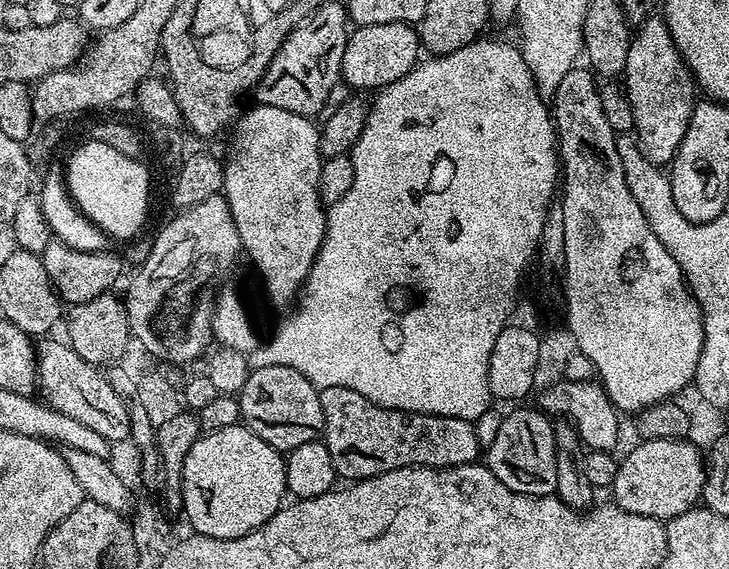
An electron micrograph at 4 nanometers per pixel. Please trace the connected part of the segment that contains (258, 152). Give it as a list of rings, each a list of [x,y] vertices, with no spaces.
[[[259,102],[253,105],[237,115],[231,129],[232,145],[228,148],[228,160],[223,161],[222,195],[230,206],[243,255],[252,259],[257,274],[264,279],[273,306],[287,309],[304,287],[312,265],[310,258],[316,257],[324,237],[326,208],[320,203],[320,130],[302,114]]]

